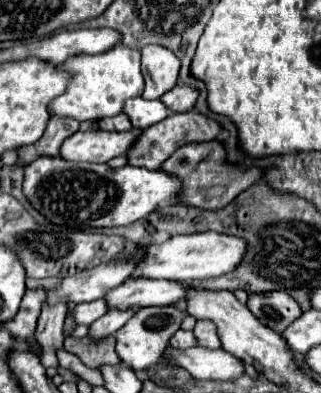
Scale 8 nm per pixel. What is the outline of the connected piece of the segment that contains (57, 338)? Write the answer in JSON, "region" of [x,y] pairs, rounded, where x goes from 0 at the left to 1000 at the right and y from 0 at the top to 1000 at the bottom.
{"region":[[[184,768],[178,779],[134,779],[128,804],[115,814],[115,840],[109,840],[109,865],[128,875],[134,901],[128,921],[140,936],[153,931],[184,931],[171,896],[196,885],[196,814],[209,799],[202,768]]]}

